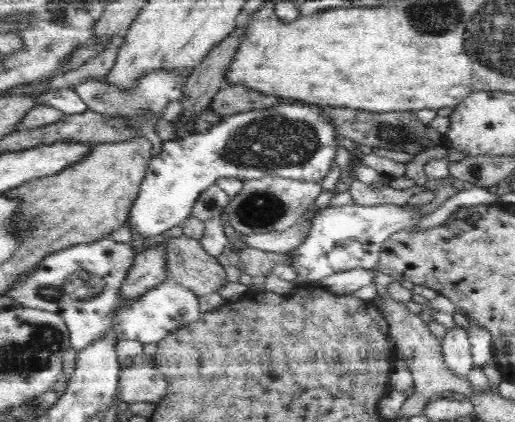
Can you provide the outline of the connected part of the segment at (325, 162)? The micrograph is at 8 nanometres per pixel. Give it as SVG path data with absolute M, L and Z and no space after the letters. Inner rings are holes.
M282 103L282 105L269 106L262 110L253 110L250 112L243 112L240 114L235 114L232 116L224 116L224 121L213 125L206 132L197 133L195 135L187 136L183 140L173 139L168 142L163 143L162 153L157 157L152 157L150 163L148 164L146 175L141 183L141 188L139 191L139 196L136 197L135 205L132 207L131 213L129 214L129 219L127 223L130 226L130 232L139 233L145 239L148 237L154 237L155 235L164 233L168 231L171 227L180 226L186 218L191 215L191 210L194 208L195 201L200 197L200 194L206 189L210 188L212 185L216 185L218 179L222 177L232 177L233 179L241 179L243 181L250 180L260 180L264 176L271 173L272 175L280 176L281 179L290 179L295 181L308 181L309 183L320 184L320 181L326 177L326 173L330 171L332 163L334 163L334 157L336 157L336 149L338 149L338 143L336 139L342 137L342 135L336 135L336 127L334 127L336 122L330 117L325 117L323 111L317 109L316 106L312 104L300 103Z

